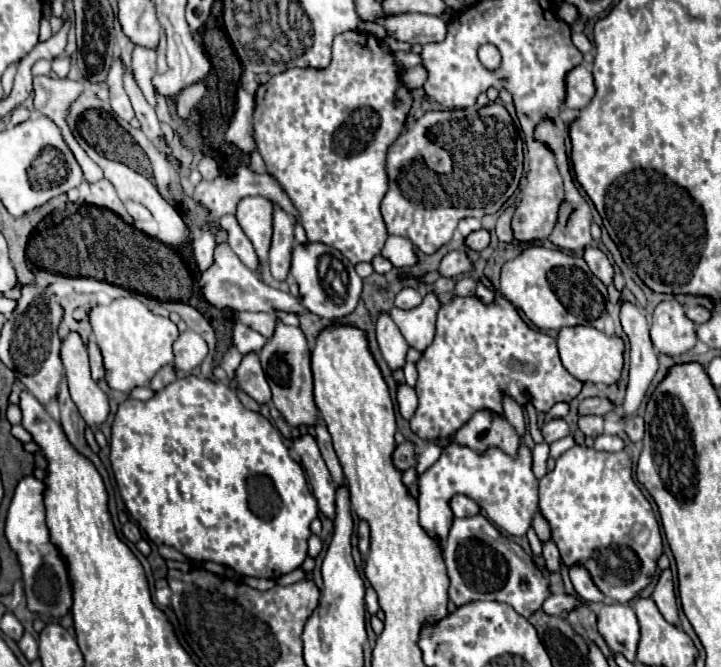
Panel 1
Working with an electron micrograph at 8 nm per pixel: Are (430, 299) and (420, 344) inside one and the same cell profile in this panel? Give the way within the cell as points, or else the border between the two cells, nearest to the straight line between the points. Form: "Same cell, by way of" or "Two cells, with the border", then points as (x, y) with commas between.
Same cell, by way of (423, 322)

